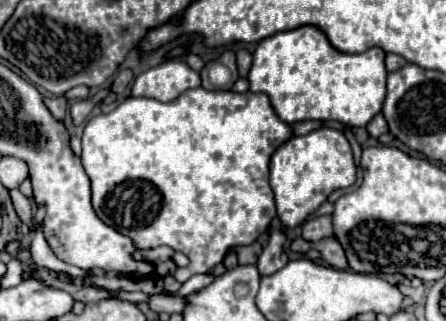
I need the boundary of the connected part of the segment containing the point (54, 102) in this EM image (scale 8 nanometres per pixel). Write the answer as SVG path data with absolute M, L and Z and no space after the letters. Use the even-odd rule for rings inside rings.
M46 98L44 102L50 108L52 116L56 120L62 120L64 122L64 118L66 118L66 98Z

